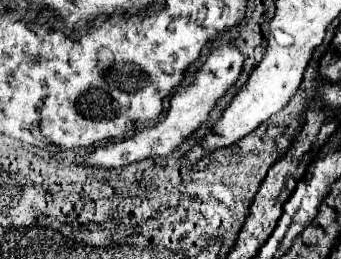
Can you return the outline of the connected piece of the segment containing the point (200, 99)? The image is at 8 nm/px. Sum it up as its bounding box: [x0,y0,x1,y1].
[78,42,244,168]

